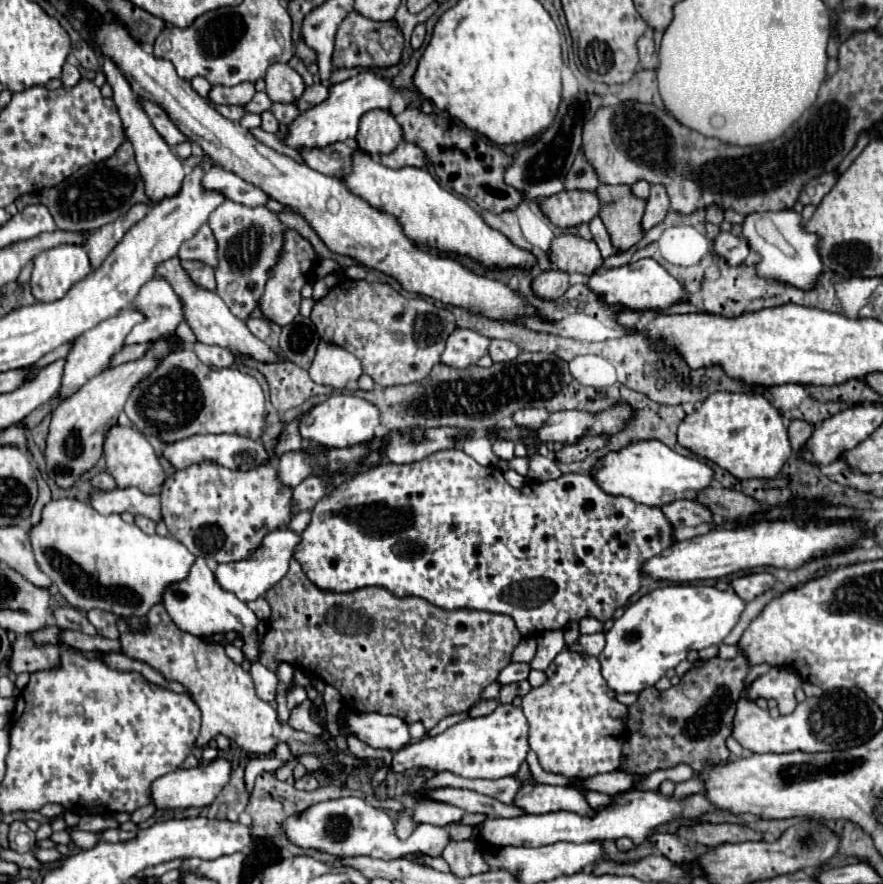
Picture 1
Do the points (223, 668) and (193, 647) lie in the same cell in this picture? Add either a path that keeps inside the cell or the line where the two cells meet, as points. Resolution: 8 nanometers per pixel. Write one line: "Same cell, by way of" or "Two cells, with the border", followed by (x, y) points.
Same cell, by way of (220, 665)

